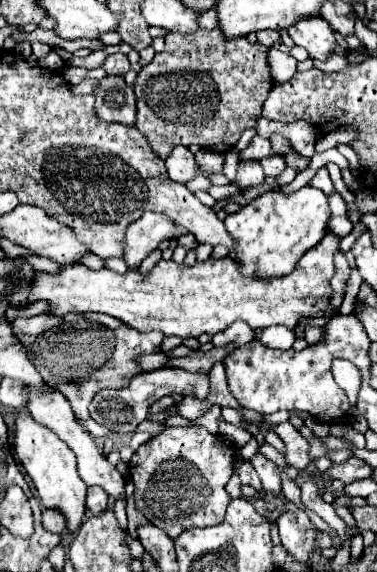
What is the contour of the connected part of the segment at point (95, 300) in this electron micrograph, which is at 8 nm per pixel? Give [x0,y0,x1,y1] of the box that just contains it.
[27,234,339,336]

